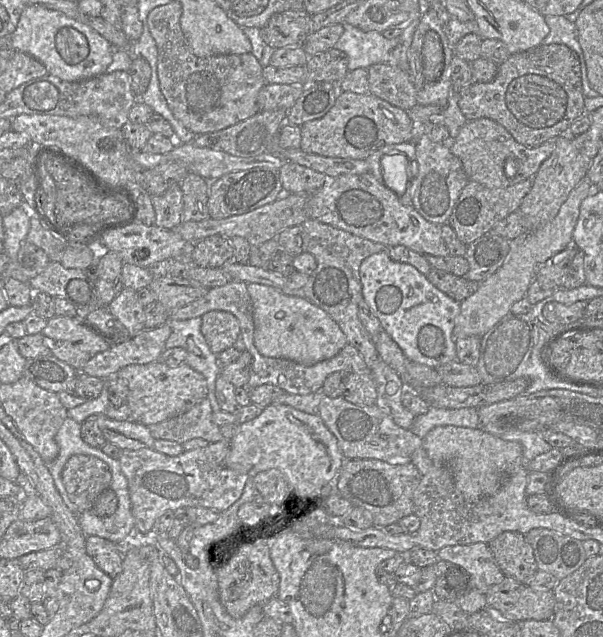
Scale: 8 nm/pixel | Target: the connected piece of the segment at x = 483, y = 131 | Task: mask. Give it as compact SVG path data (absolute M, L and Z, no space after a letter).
M481 118L467 121L457 137L449 142L449 148L461 160L469 181L489 189L504 189L532 179L554 151L555 143L550 140L536 148L528 148L518 143L502 125L491 119Z

